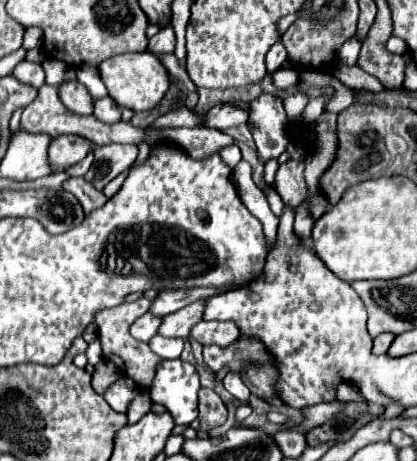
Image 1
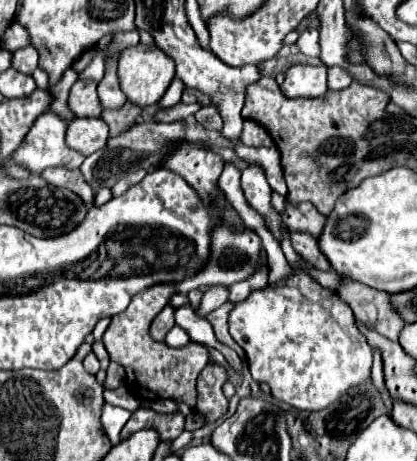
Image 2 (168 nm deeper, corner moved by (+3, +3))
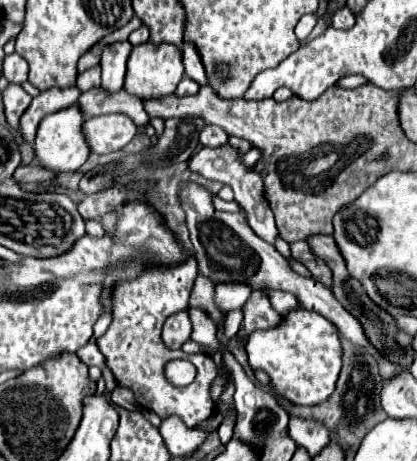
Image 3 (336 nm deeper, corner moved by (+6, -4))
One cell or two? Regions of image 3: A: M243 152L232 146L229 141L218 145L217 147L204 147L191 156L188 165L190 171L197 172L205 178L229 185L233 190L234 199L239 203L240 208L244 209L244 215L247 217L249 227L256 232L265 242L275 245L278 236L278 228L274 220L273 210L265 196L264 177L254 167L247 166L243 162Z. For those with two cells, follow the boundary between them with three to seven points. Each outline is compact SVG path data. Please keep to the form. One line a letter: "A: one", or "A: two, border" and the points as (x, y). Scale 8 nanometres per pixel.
A: one

